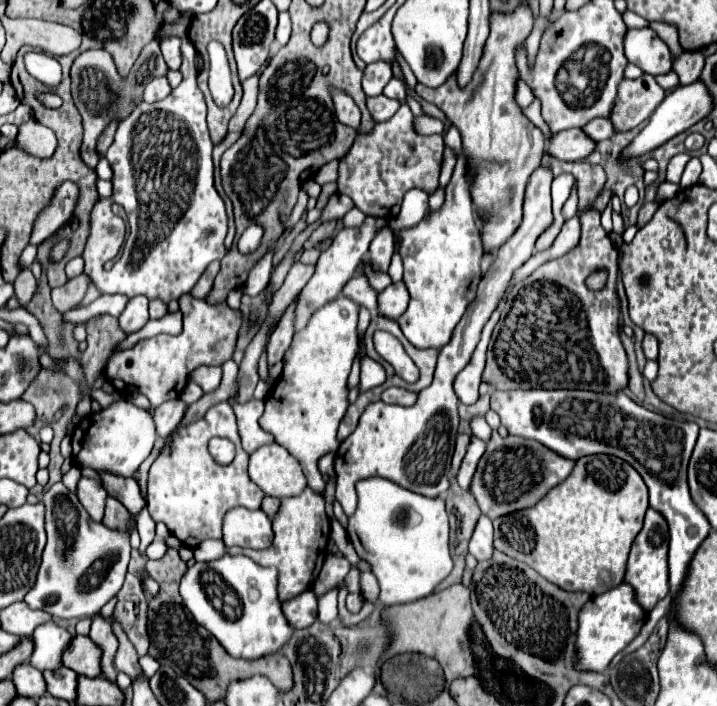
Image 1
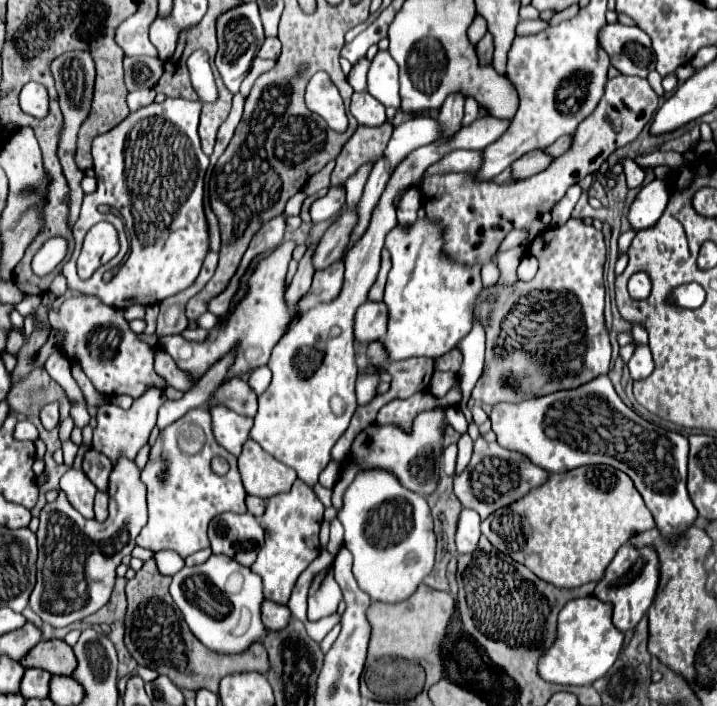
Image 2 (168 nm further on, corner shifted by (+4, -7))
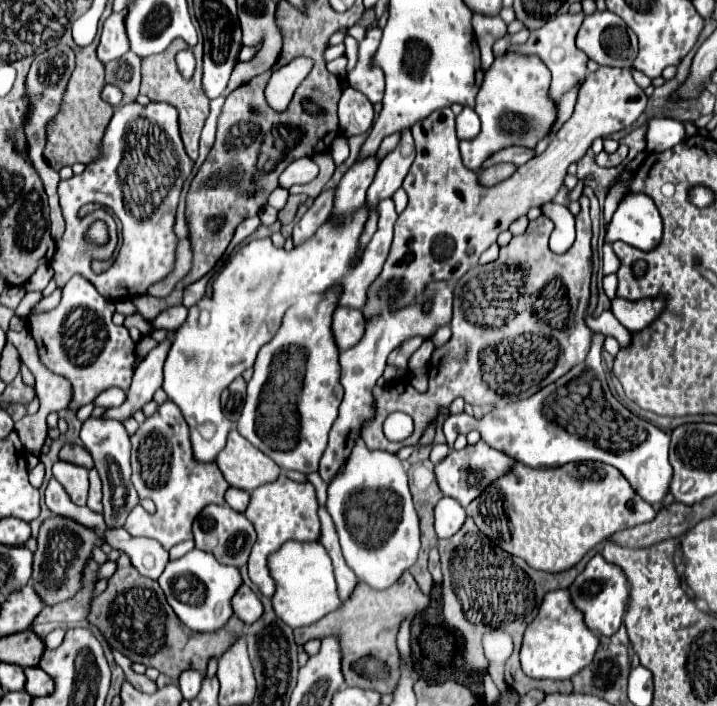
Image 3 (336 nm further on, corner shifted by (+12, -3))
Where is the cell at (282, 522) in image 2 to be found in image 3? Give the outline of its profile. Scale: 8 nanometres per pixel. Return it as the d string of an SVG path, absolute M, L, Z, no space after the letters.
M284 473L268 485L262 485L252 491L252 499L244 515L252 521L258 539L252 547L248 559L248 577L258 587L264 597L272 597L276 593L276 581L268 569L268 557L278 551L286 541L300 541L310 543L320 537L320 519L318 519L318 501L312 483L296 483L288 479Z

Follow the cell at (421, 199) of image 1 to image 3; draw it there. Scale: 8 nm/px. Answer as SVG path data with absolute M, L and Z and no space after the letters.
M504 53L494 59L492 67L484 75L480 95L476 97L476 113L482 119L482 131L472 141L460 141L464 165L472 171L480 171L484 159L492 153L512 147L536 147L536 143L550 131L556 119L556 105L548 99L550 71L536 57L524 57L514 53Z

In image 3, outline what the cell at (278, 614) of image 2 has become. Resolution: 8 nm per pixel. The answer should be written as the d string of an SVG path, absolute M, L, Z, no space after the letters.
M248 585L240 587L240 591L238 591L236 597L234 597L232 607L234 607L236 617L238 617L240 621L244 621L246 625L258 621L260 615L264 613L264 605L262 605L262 601L256 597L256 593L254 593Z

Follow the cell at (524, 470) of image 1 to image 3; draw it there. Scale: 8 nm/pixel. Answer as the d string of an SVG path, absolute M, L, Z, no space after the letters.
M478 441L476 445L466 445L462 451L450 451L448 457L436 465L436 479L438 479L440 491L446 497L452 497L460 501L462 507L468 507L478 495L484 493L488 485L492 485L502 475L510 473L514 465L516 465L516 459L508 457L498 449L492 449L484 441Z

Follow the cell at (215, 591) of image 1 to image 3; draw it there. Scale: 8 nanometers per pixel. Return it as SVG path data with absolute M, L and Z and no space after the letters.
M192 549L184 557L168 561L164 573L158 577L158 583L164 589L170 607L188 629L196 633L214 633L226 627L226 623L234 615L232 597L238 593L244 581L240 569L232 565L222 565L212 553Z

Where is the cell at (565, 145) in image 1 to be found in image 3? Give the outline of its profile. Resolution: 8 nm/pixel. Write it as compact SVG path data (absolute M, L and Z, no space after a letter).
M498 163L498 165L492 165L488 169L482 169L478 173L478 179L484 183L484 185L496 185L508 177L512 177L516 173L516 167L514 163Z

